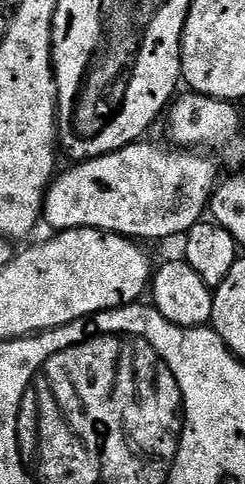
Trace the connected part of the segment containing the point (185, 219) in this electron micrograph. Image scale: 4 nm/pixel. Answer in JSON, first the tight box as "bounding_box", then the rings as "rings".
{"bounding_box":[41,141,217,241],"rings":[[[140,141],[138,143],[131,143],[127,147],[117,149],[108,155],[102,155],[96,159],[85,159],[74,164],[75,168],[72,171],[56,174],[51,181],[51,186],[47,188],[43,197],[43,209],[41,212],[42,218],[47,219],[47,223],[56,232],[71,231],[75,227],[92,227],[98,231],[112,231],[115,235],[126,235],[127,238],[136,241],[144,241],[143,239],[171,239],[174,235],[178,237],[186,236],[194,223],[200,222],[204,218],[205,212],[208,210],[211,193],[217,186],[217,178],[215,179],[215,163],[211,159],[206,159],[205,156],[199,155],[198,150],[195,149],[171,149],[175,151],[167,152],[163,147],[154,147],[148,141]]]}

